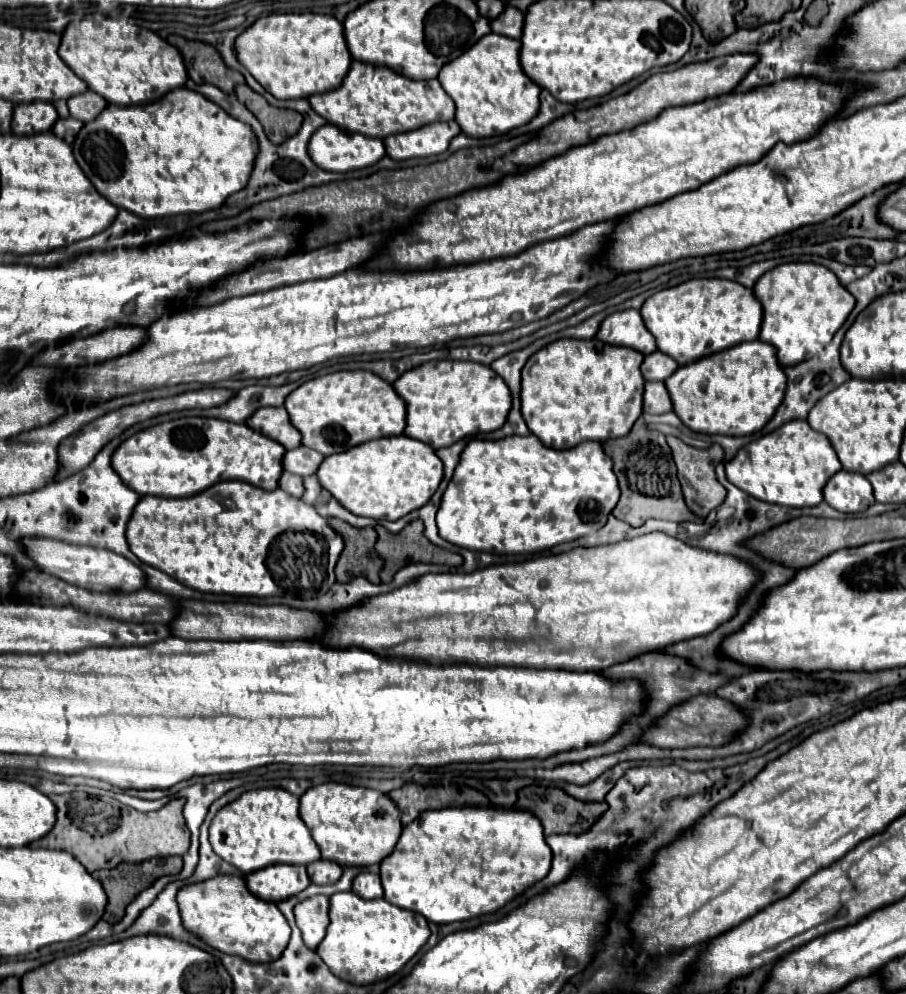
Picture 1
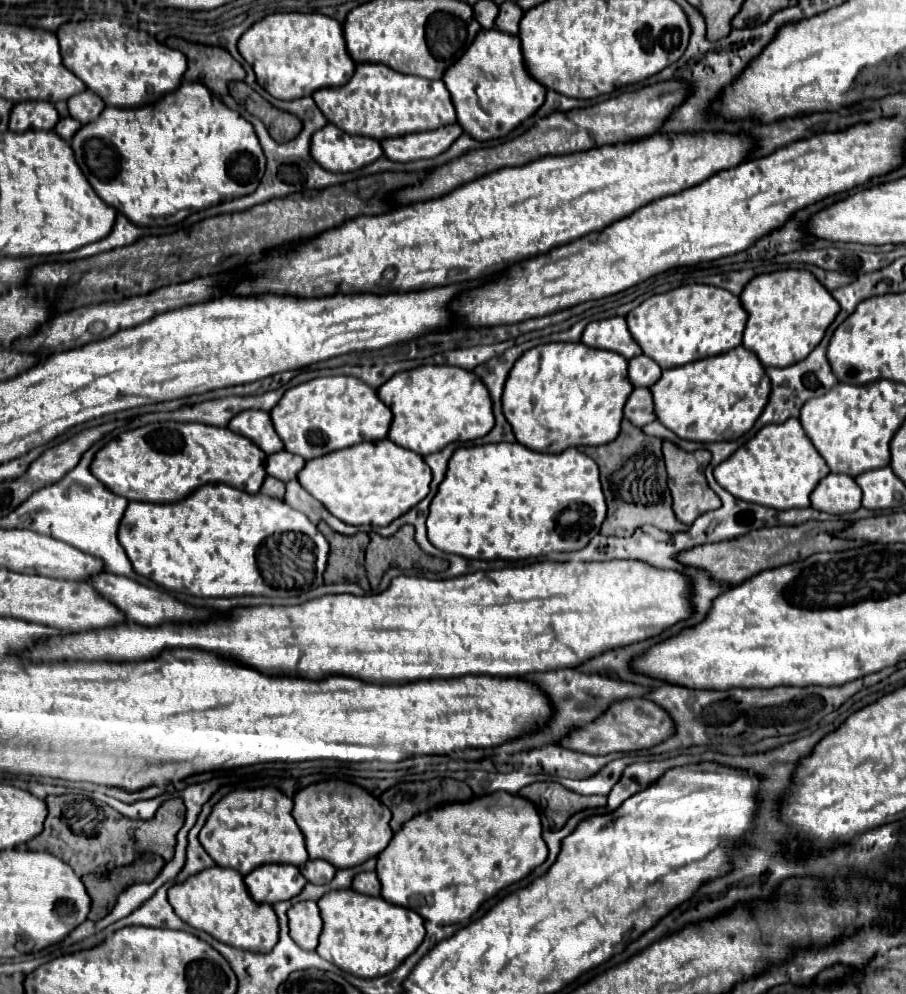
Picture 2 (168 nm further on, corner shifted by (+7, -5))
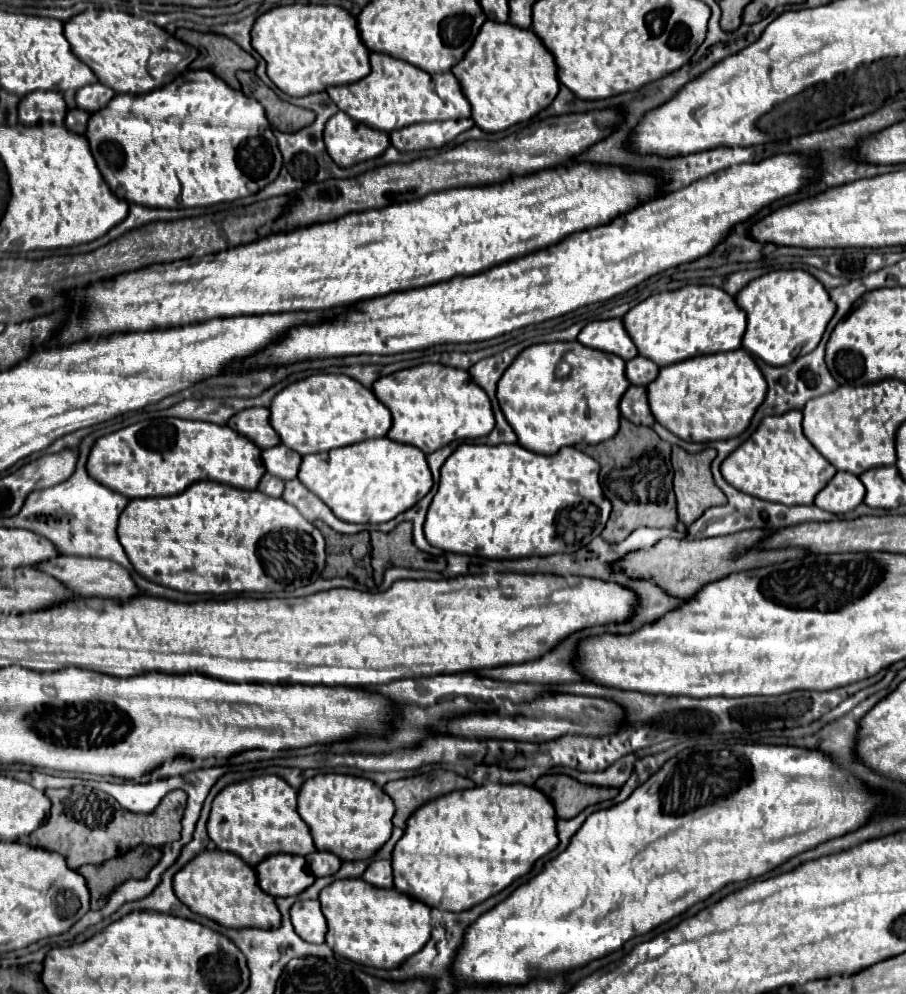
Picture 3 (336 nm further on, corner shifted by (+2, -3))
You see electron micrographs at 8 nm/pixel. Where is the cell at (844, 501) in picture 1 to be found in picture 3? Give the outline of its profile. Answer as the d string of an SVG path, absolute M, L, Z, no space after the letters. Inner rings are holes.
M838 472L826 484L826 488L818 492L816 506L826 512L844 514L862 504L862 500L864 500L864 484L860 482L860 478L850 472Z

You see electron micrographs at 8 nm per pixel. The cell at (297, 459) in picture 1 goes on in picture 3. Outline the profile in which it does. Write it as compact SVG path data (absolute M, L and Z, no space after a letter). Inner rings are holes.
M284 444L274 446L270 450L262 450L262 458L266 470L282 480L294 480L302 462L302 456L294 450L288 450Z

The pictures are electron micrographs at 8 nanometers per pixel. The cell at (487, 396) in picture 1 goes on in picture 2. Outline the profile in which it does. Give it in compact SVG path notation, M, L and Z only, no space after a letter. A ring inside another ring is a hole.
M417 366L407 372L397 372L391 380L387 380L383 386L377 388L377 396L393 412L393 422L391 422L387 438L393 440L397 446L413 450L421 456L439 452L441 448L445 448L447 444L455 440L483 438L485 434L489 434L489 430L495 424L491 398L485 384L473 372L457 368L457 366Z

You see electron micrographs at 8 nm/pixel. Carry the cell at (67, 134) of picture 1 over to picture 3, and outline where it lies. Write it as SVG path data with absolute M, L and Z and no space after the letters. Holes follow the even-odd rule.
M74 108L74 110L68 110L64 124L66 124L68 130L72 130L72 132L76 132L76 134L84 134L84 132L86 132L88 118L90 118L90 116L88 116L86 110L78 110L78 108Z

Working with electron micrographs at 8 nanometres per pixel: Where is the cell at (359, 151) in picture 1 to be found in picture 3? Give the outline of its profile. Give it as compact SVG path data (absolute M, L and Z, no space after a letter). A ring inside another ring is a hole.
M344 112L334 114L326 122L324 144L330 158L340 168L350 168L358 162L378 158L390 146L386 134L382 134L382 138L366 138L364 132L366 128L352 122Z

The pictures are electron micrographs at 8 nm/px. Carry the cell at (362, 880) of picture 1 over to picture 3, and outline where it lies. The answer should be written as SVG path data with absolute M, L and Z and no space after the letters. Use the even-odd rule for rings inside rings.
M372 860L368 870L362 874L362 880L376 888L392 888L392 866L390 860Z

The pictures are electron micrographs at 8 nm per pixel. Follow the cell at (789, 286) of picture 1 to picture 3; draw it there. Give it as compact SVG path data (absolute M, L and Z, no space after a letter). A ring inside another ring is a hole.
M806 270L768 272L742 288L736 302L748 314L742 348L770 366L784 366L798 356L812 352L820 344L822 334L836 312L836 304L830 300L822 282Z

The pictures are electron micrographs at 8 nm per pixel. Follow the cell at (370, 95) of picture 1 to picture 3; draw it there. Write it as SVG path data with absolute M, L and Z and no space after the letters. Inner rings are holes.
M376 52L370 54L370 66L372 72L362 80L348 86L330 86L326 90L334 104L354 122L380 132L392 132L418 122L458 120L470 116L470 104L452 72L428 74L404 60Z

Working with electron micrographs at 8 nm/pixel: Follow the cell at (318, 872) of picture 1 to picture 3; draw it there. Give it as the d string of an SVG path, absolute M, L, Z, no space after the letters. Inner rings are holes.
M312 852L306 856L306 862L316 878L334 876L342 864L342 860L332 852Z

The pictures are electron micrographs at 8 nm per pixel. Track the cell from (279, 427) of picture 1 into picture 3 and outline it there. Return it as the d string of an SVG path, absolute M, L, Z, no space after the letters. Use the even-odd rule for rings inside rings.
M246 408L238 414L234 414L228 420L228 426L236 430L238 434L244 434L246 438L252 438L256 446L262 450L274 448L280 444L280 436L270 426L270 410L268 408Z

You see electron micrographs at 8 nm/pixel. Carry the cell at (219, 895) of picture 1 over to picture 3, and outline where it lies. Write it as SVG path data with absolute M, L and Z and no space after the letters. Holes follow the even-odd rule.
M204 852L196 860L188 862L174 876L174 892L182 904L186 904L194 914L206 916L224 928L262 928L272 930L280 926L280 912L272 896L264 894L258 886L256 872L244 860L228 852Z

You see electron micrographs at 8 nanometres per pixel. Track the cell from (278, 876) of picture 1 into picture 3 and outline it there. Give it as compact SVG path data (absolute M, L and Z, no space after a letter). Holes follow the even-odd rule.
M274 854L256 866L258 886L278 898L296 896L304 892L314 882L314 874L308 870L304 856L294 854Z

